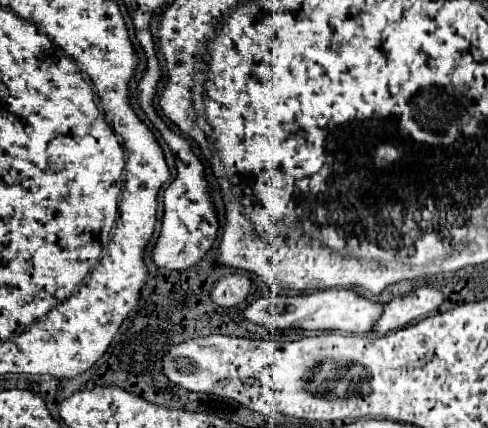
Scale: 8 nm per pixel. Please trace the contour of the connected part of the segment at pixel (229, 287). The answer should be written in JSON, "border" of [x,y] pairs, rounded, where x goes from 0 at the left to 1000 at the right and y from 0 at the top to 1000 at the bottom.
{"border":[[[473,638],[465,647],[453,647],[441,666],[436,666],[436,685],[432,699],[441,713],[449,717],[477,717],[486,708],[494,708],[506,685],[514,675],[514,657],[502,643],[490,638]]]}

